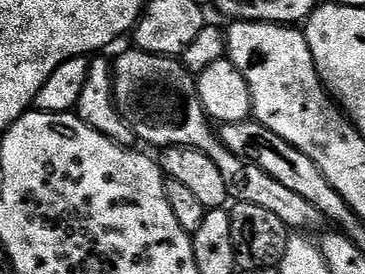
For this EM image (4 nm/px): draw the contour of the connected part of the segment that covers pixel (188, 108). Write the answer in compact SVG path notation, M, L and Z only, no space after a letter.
M128 48L119 59L114 59L113 85L119 115L133 128L140 143L148 142L154 148L197 148L205 152L205 156L217 164L221 176L225 176L228 199L266 208L268 212L273 212L273 216L279 217L291 232L306 232L315 236L313 234L318 235L328 229L327 218L317 208L313 208L313 204L297 196L297 192L284 188L278 180L273 180L273 176L261 172L261 168L249 164L244 158L233 156L233 152L225 148L216 127L203 111L196 79L183 67L178 57Z

